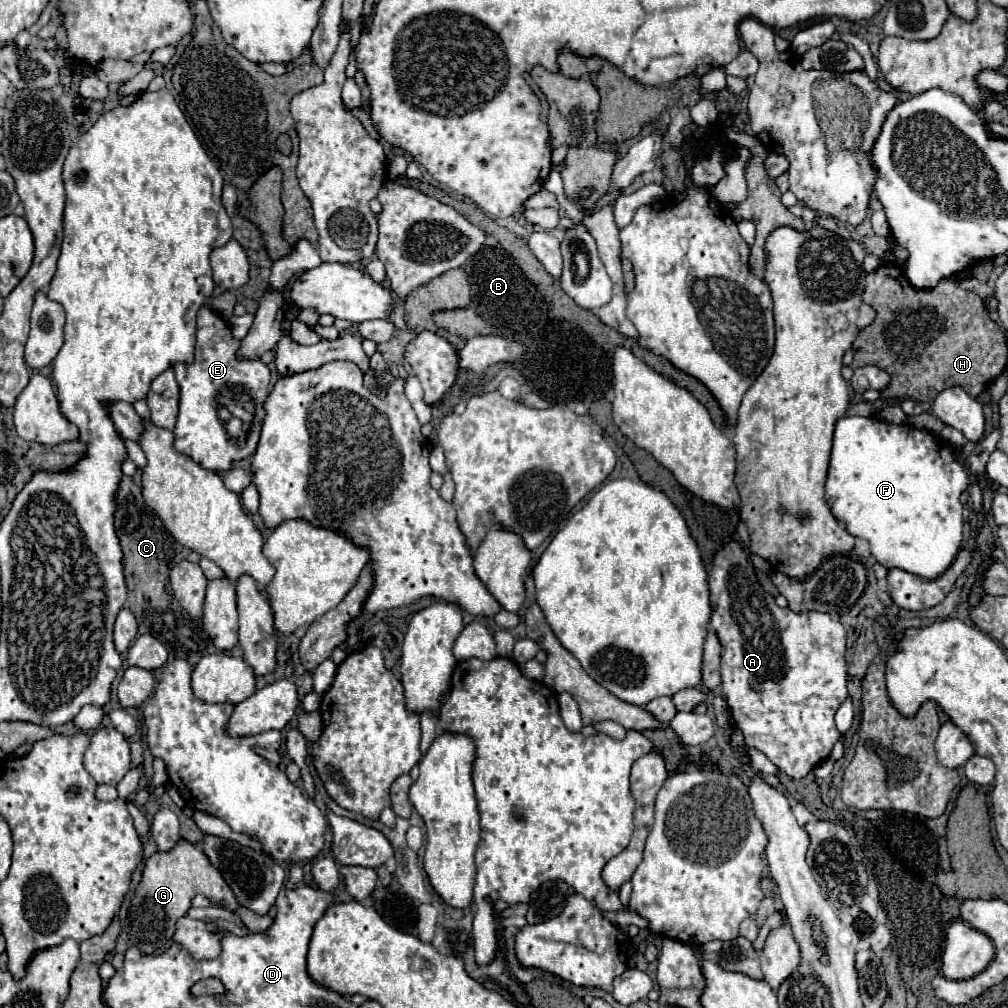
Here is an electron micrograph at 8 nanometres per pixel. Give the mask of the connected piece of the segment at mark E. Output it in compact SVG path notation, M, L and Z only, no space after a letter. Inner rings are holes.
M201 306L197 312L195 360L191 364L173 366L177 384L181 388L179 418L173 430L173 436L175 436L173 448L211 472L227 472L231 470L233 462L251 456L257 448L263 418L265 418L263 402L269 394L269 368L261 360L237 360L235 358L237 348L239 348L239 340L231 336L229 324L223 318L219 318L209 306Z

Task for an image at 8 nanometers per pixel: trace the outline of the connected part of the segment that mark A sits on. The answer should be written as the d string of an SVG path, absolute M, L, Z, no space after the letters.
M729 542L725 544L713 558L713 568L709 574L709 588L711 588L711 604L715 606L713 614L711 614L711 626L717 632L717 638L723 646L721 650L721 692L725 694L725 700L731 708L733 718L737 720L739 730L745 736L747 746L757 748L759 752L763 752L773 764L779 766L779 770L783 770L787 776L791 778L803 778L809 770L813 770L819 762L823 762L825 758L829 758L833 744L841 738L841 732L835 728L833 716L837 712L837 708L843 704L843 700L847 698L847 664L845 664L845 628L839 620L835 620L831 614L823 614L823 612L791 612L791 610L781 610L775 604L775 598L771 594L765 594L765 590L761 588L761 584L757 582L755 576L755 568L749 562L747 552L741 548L739 542Z

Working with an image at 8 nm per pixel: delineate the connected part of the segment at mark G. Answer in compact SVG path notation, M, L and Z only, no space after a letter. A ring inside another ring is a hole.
M179 840L171 852L157 852L153 854L143 870L143 878L135 890L135 898L127 910L127 934L133 946L137 946L143 954L157 956L163 954L169 946L173 946L173 932L175 922L187 914L191 908L191 900L203 894L209 900L215 900L229 912L237 910L237 900L219 874L207 860L207 856L197 850L191 842Z

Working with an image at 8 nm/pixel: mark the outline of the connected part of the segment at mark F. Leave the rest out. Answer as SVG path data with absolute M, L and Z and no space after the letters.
M843 416L835 422L825 500L849 534L869 542L871 554L885 568L901 568L927 580L941 576L951 566L963 542L963 504L959 496L967 486L969 476L955 450L927 430L865 416Z

